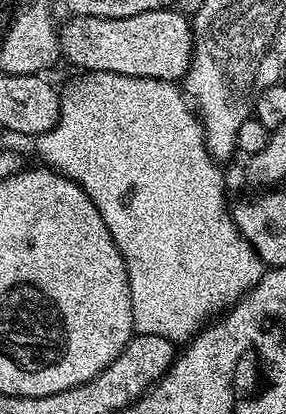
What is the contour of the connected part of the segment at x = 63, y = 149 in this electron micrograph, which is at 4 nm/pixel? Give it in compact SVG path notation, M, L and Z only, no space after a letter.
M89 71L79 77L81 79L66 84L60 91L60 116L56 124L46 133L35 136L36 151L40 154L39 162L79 185L86 197L94 201L98 213L102 213L102 221L106 221L106 229L110 229L110 237L114 237L114 245L118 245L118 253L122 253L122 261L128 270L133 332L137 335L166 337L177 345L183 344L192 336L199 335L205 324L227 312L247 291L258 285L260 279L256 271L258 267L266 265L241 237L232 221L229 200L224 200L224 175L216 168L219 167L217 160L213 159L206 149L204 127L183 90L175 82L154 77L126 77L105 71Z

